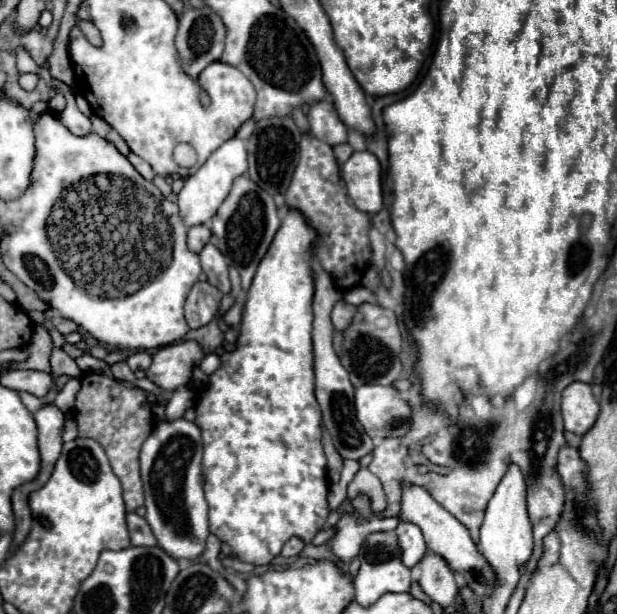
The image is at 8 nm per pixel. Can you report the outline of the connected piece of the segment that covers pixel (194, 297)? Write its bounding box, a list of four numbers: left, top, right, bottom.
[185,281,223,329]

